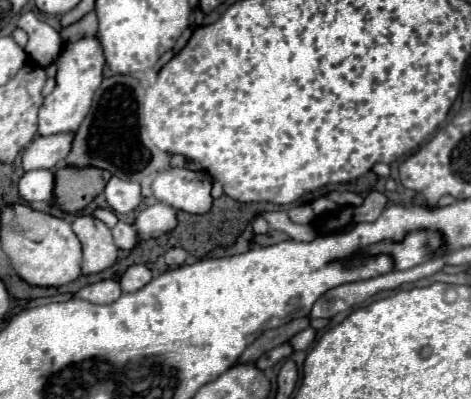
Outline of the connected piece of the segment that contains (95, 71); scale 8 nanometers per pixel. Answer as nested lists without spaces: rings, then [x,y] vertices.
[[[83,37],[63,47],[57,59],[55,91],[45,97],[39,109],[39,135],[77,131],[77,125],[81,125],[81,121],[85,119],[85,113],[89,113],[93,93],[103,81],[103,67],[105,67],[105,55],[103,55],[101,41],[97,37]]]

